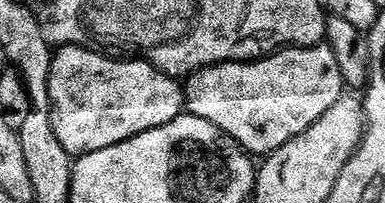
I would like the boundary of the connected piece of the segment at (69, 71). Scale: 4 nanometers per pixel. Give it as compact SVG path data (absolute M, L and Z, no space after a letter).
M80 44L61 46L56 49L49 83L55 138L63 142L63 150L67 150L74 158L85 156L95 150L103 150L107 146L115 146L147 130L163 126L182 115L185 108L185 93L182 85L174 77L159 71L147 60L140 58L112 60L109 56L112 55Z

